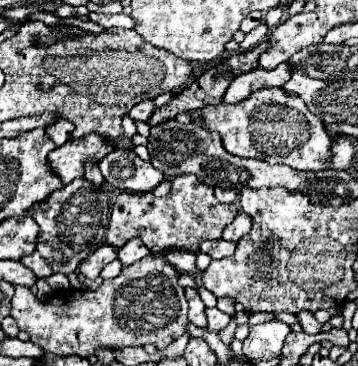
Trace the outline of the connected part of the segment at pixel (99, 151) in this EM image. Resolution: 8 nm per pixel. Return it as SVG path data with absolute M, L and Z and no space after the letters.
M88 134L80 140L68 140L64 146L52 150L48 158L52 170L60 176L60 180L64 184L70 184L74 178L84 176L86 162L100 162L112 150L114 144L104 140L104 136Z

